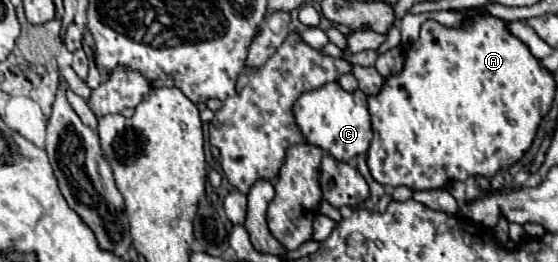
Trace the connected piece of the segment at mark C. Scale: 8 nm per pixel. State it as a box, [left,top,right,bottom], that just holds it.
[295,83,373,161]

